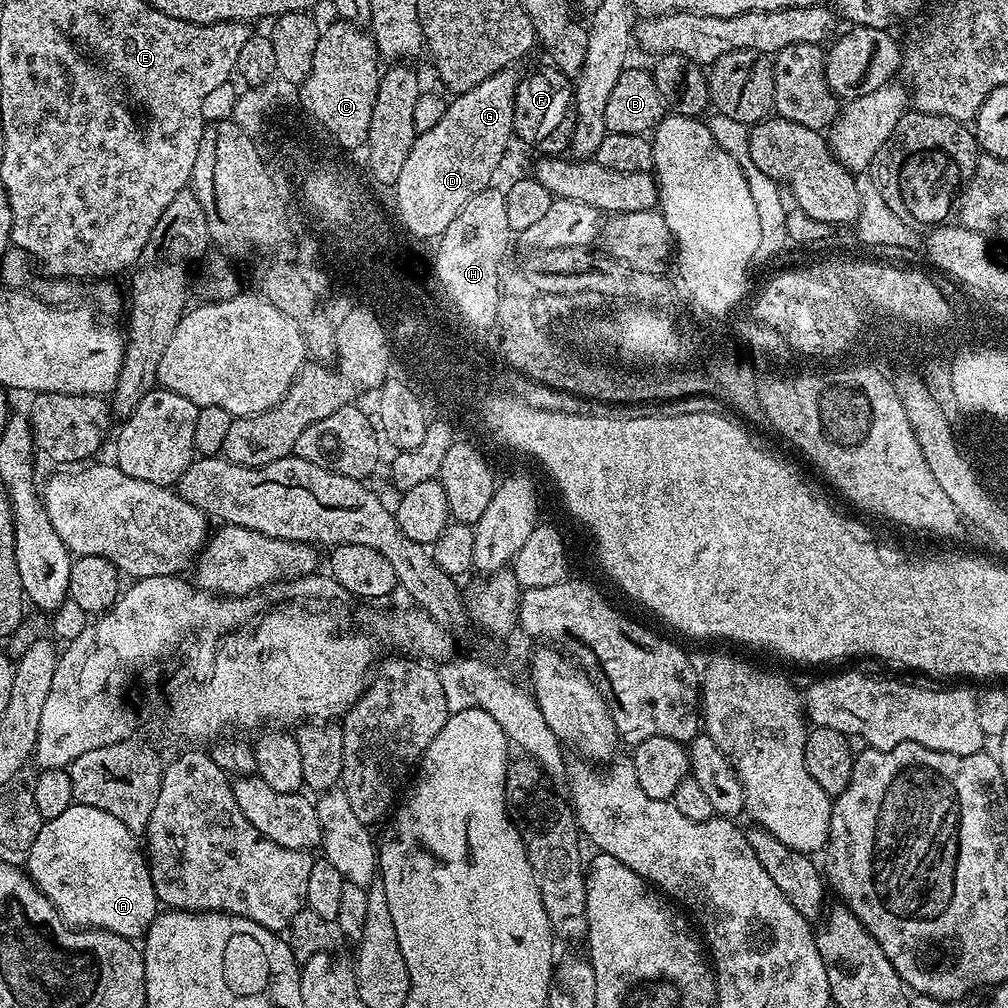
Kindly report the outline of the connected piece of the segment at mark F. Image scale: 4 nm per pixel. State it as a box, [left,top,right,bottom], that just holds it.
[513,66,573,154]

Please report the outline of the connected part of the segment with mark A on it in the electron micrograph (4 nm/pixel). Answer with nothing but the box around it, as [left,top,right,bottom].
[26,803,158,942]

